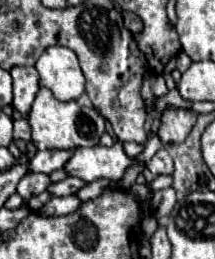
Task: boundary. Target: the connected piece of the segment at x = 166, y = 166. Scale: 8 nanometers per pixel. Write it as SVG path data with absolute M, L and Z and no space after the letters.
M160 149L146 165L154 175L172 175L174 173L174 163L172 157L168 155L166 149Z

